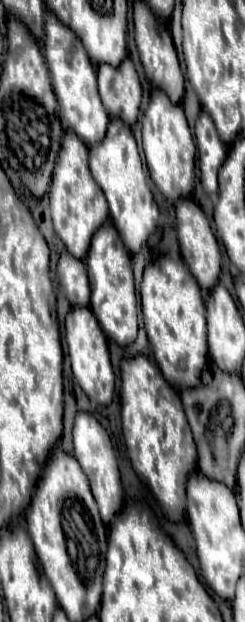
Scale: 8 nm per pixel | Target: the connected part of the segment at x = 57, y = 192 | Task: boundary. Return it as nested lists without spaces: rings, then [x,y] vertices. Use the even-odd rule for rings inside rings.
[[[72,130],[64,132],[62,148],[56,158],[56,166],[54,166],[54,174],[50,182],[48,200],[50,200],[50,212],[52,212],[56,234],[60,236],[68,252],[82,260],[90,246],[92,234],[108,218],[108,206],[106,206],[106,196],[102,194],[102,188],[94,182],[90,174],[88,148]]]

